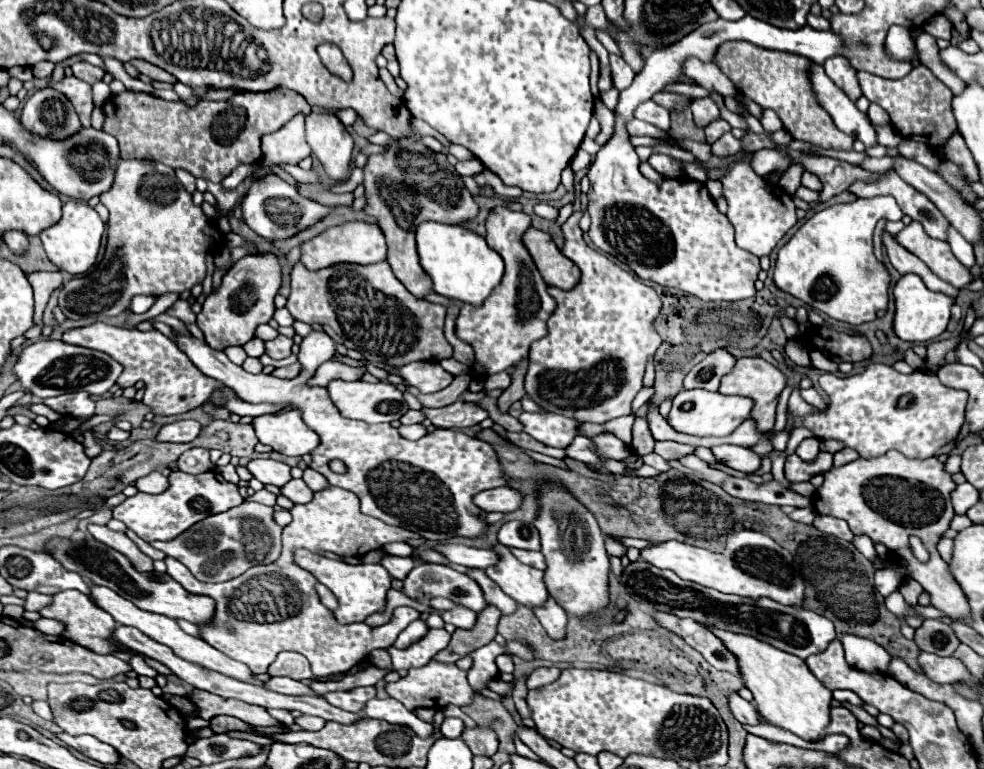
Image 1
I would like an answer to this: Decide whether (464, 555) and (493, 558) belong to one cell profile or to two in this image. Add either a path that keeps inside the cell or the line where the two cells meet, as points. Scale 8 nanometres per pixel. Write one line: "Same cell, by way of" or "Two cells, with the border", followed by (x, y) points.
Same cell, by way of (478, 559)

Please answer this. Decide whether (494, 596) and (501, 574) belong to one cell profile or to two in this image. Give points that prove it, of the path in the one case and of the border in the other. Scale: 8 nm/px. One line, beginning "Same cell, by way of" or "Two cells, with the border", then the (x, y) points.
Two cells, with the border (483, 569), (483, 571), (486, 573), (486, 576), (488, 576), (488, 578), (491, 578), (510, 598), (513, 598), (513, 601), (516, 601), (519, 605)

